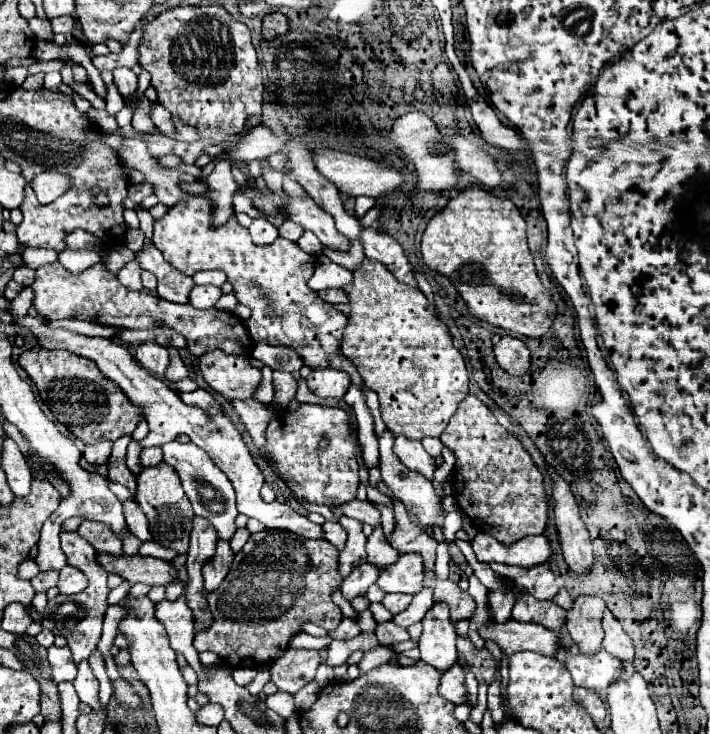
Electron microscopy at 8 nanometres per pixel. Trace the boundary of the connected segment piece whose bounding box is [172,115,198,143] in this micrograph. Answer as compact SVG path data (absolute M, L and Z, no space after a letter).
M172 115L172 123L174 123L174 127L176 127L176 139L178 139L178 141L192 143L192 141L196 141L196 139L198 139L196 131L192 131L192 127L190 127L190 125L186 125L186 123L182 123L178 117L174 117L174 115Z

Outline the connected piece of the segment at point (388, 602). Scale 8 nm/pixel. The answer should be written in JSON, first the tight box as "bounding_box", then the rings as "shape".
{"bounding_box":[382,593,412,615],"shape":[[[390,593],[390,595],[386,595],[382,599],[382,605],[396,615],[396,613],[404,611],[410,605],[410,601],[412,601],[412,595],[406,595],[406,593]]]}

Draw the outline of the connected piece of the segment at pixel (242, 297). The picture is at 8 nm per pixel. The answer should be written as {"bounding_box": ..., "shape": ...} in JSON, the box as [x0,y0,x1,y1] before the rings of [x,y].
{"bounding_box":[154,195,362,385],"shape":[[[192,195],[188,201],[182,201],[182,205],[170,209],[162,219],[156,221],[154,225],[154,245],[162,251],[164,259],[178,271],[186,273],[188,277],[192,277],[198,271],[206,271],[206,269],[220,269],[228,275],[228,281],[234,285],[234,295],[238,299],[238,303],[246,305],[252,309],[252,317],[244,323],[246,331],[252,339],[252,343],[258,341],[266,341],[272,345],[286,345],[292,347],[296,353],[300,353],[304,357],[304,363],[312,369],[342,369],[346,373],[350,373],[352,383],[362,385],[358,371],[354,369],[352,361],[346,361],[342,357],[342,353],[338,353],[340,343],[342,343],[342,333],[346,327],[346,315],[342,315],[340,311],[336,311],[332,305],[324,303],[312,289],[308,289],[308,279],[314,273],[314,257],[304,253],[298,243],[288,241],[278,237],[272,245],[264,245],[258,247],[250,241],[250,233],[248,229],[240,227],[236,217],[230,219],[228,225],[224,225],[222,229],[214,229],[210,225],[210,201],[206,201],[200,195]]]}

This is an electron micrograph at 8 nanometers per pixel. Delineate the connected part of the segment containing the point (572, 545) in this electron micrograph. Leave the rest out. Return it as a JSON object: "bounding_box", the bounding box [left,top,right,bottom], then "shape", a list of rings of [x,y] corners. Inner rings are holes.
{"bounding_box":[548,469,594,573],"shape":[[[548,469],[554,479],[554,519],[558,529],[558,543],[566,565],[576,573],[590,573],[594,557],[586,525],[580,521],[578,505],[566,481],[562,481],[554,469]]]}

